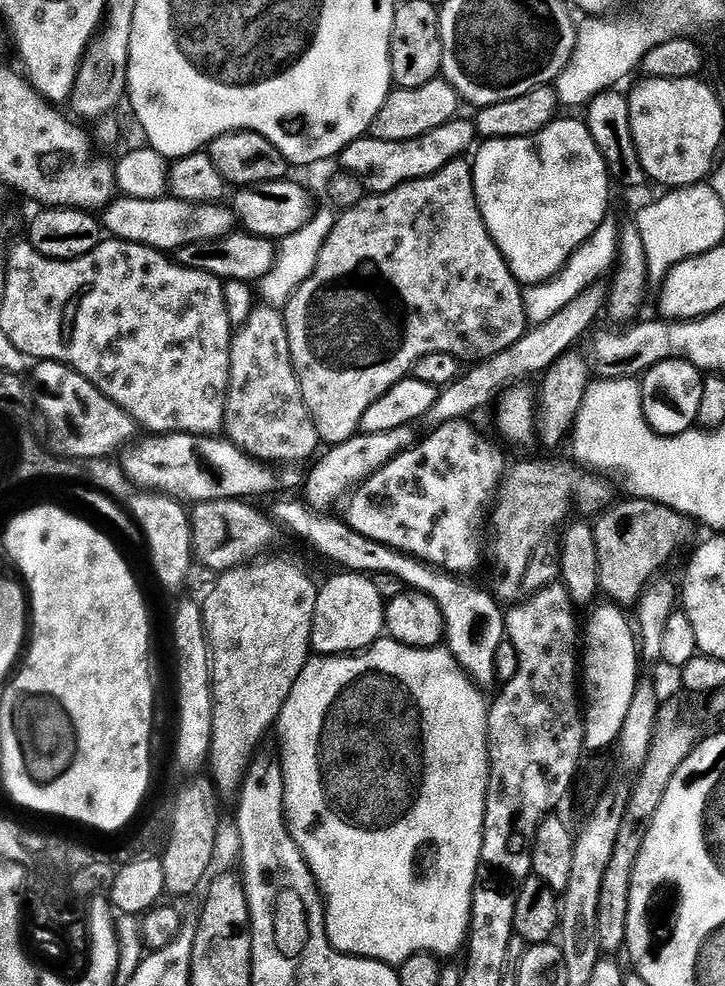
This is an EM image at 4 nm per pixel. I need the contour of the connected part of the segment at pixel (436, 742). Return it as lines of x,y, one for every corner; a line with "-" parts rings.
391,638
377,640
363,654
321,655
309,659
294,682
278,719
280,740
284,743
284,778
290,782
290,827
294,842
306,858
326,901
324,921
328,927
328,941
339,952
400,966
420,953
444,958
465,947
472,920
472,896
478,889
476,871
482,868
484,811
487,806
490,704
487,699
484,701
484,696
485,693
468,679
459,662
449,654
447,647
411,648

